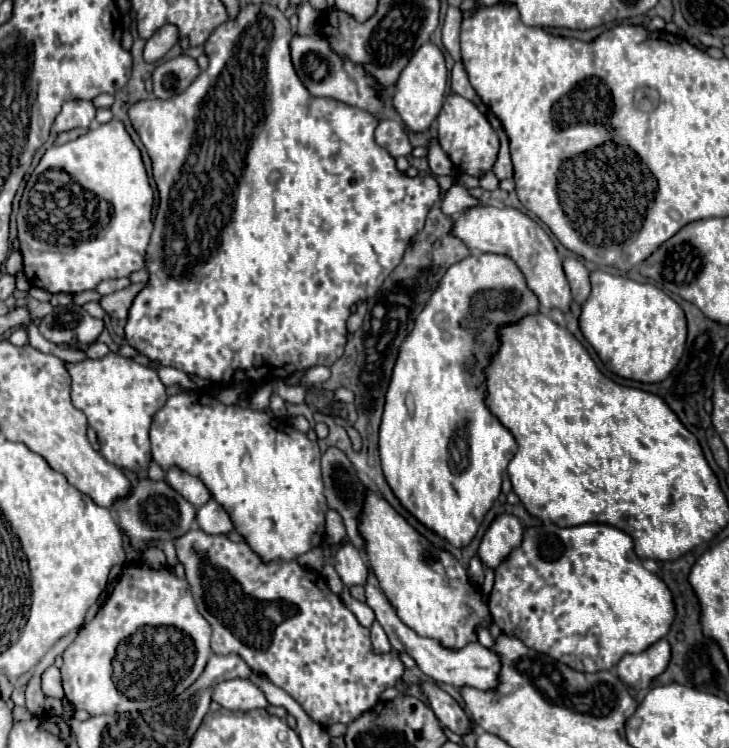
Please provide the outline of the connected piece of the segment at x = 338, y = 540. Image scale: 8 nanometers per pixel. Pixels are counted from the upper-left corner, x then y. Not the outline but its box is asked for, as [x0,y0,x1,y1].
[326,510,346,546]

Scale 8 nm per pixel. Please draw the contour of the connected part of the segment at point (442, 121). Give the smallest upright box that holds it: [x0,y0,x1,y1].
[438,92,500,178]

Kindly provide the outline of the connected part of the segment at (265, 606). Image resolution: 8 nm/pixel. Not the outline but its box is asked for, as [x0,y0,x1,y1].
[174,530,406,726]

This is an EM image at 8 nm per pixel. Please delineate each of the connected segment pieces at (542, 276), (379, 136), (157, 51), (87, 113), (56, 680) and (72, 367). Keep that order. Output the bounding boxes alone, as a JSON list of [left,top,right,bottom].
[[450,204,572,312],[374,118,412,158],[144,24,178,62],[52,100,96,132],[42,666,64,700],[66,354,166,472]]

